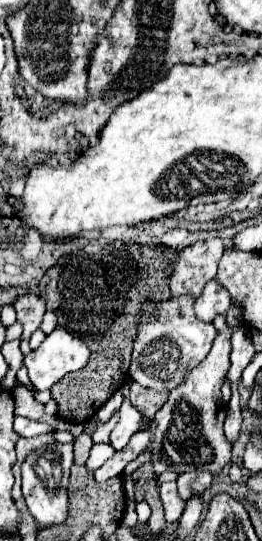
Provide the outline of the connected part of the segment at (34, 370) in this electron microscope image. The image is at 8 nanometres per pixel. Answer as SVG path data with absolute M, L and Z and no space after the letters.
M56 328L24 358L30 382L36 390L48 390L62 376L82 370L90 360L88 346L64 328Z

